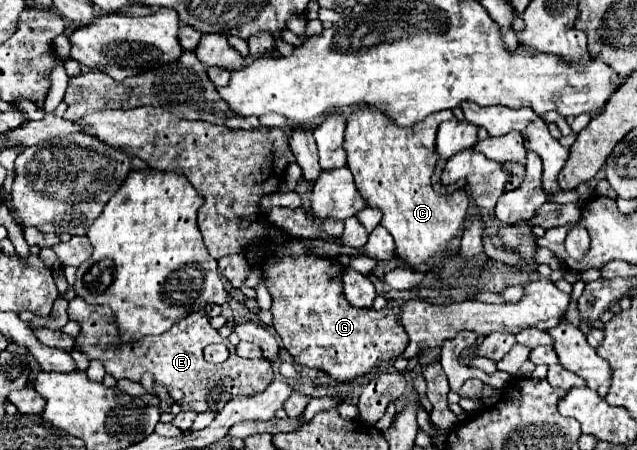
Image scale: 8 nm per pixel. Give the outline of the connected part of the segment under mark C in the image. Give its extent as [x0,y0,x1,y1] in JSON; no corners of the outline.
[344,107,466,267]

